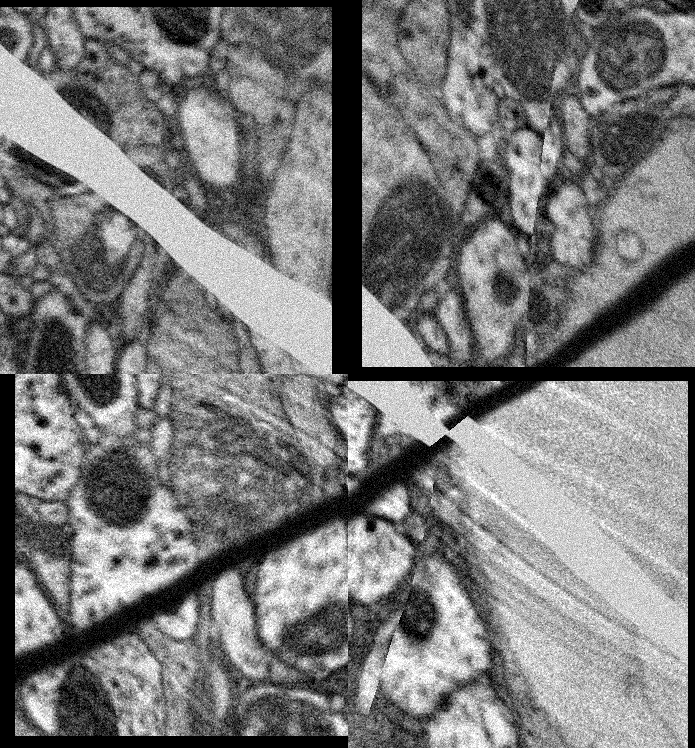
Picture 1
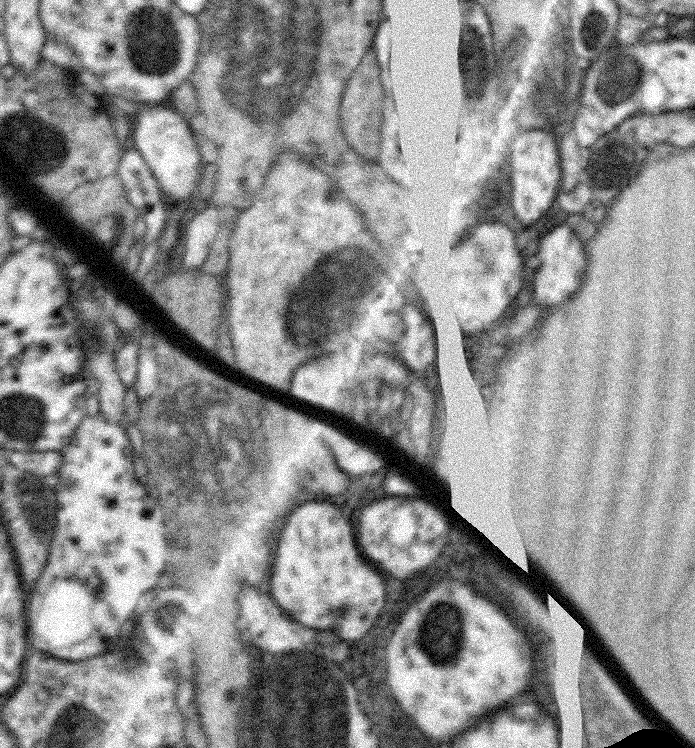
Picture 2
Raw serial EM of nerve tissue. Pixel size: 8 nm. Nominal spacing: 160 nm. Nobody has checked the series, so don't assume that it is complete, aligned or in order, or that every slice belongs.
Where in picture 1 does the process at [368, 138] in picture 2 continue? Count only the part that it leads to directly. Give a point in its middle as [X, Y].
[423, 32]

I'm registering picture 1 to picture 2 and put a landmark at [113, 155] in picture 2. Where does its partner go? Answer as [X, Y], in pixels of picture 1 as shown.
[148, 128]

